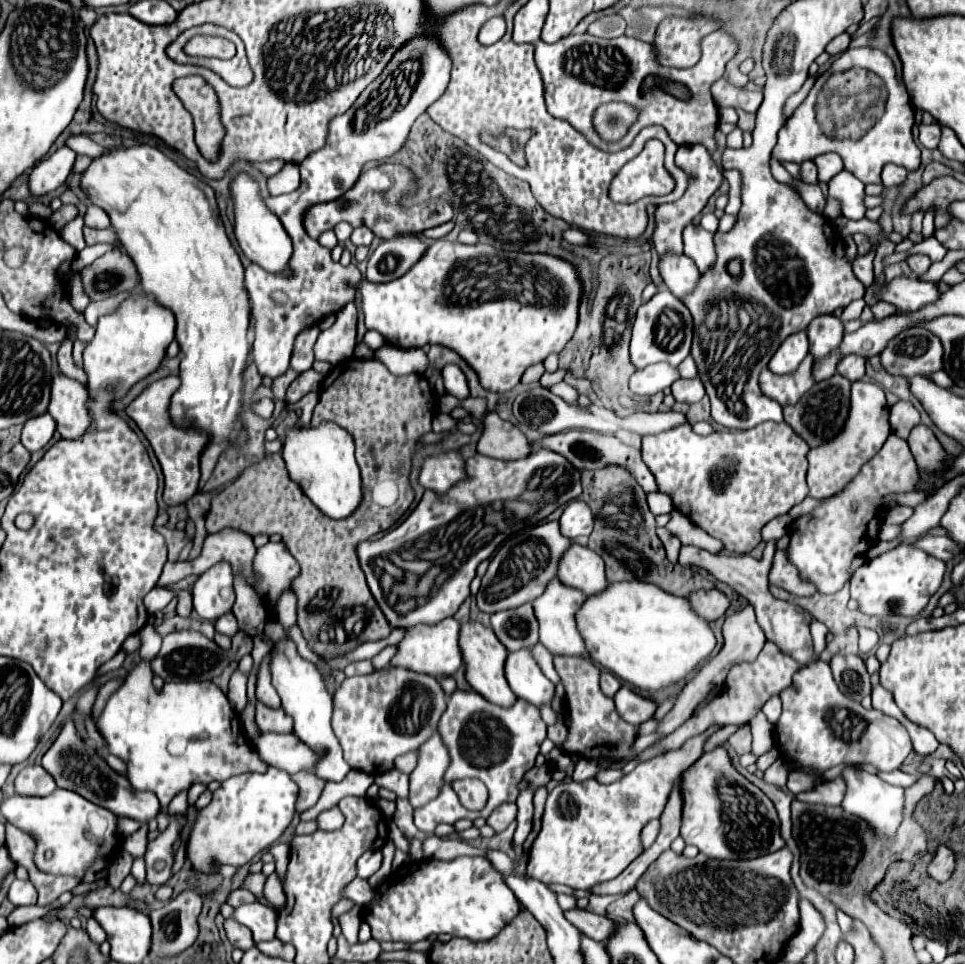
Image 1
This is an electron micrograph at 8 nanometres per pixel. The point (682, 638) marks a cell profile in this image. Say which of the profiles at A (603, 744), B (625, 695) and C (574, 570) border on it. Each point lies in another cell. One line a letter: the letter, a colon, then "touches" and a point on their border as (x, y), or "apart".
A: touches (594, 662)
B: touches (629, 685)
C: touches (598, 593)

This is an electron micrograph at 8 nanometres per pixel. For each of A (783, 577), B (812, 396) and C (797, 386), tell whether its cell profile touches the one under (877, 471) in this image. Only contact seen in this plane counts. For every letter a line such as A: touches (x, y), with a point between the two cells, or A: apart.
A: touches (798, 572)
B: apart
C: apart

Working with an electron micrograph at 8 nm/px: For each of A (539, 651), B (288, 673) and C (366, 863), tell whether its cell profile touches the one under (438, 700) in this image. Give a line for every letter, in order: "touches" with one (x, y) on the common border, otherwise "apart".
A: apart
B: touches (336, 735)
C: apart

